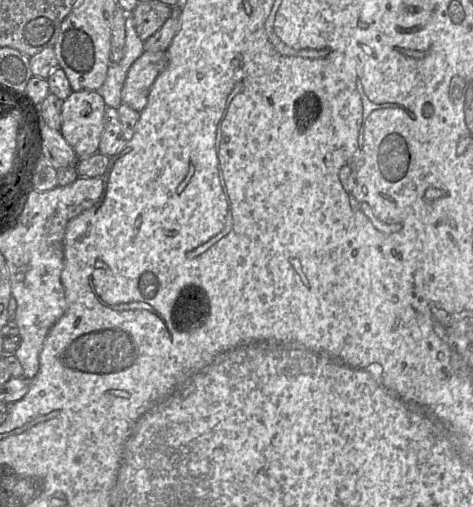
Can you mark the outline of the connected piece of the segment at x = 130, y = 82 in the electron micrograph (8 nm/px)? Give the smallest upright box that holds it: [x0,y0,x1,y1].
[121,51,166,112]

